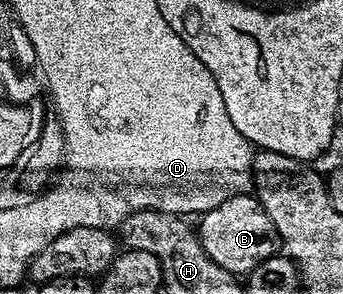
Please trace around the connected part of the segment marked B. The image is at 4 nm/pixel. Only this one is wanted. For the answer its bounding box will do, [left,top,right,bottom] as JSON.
[198,194,280,278]

